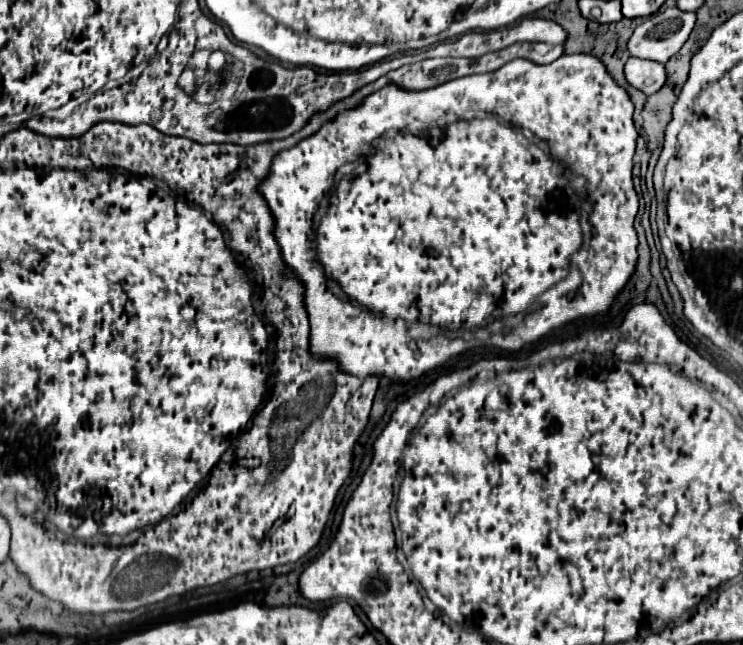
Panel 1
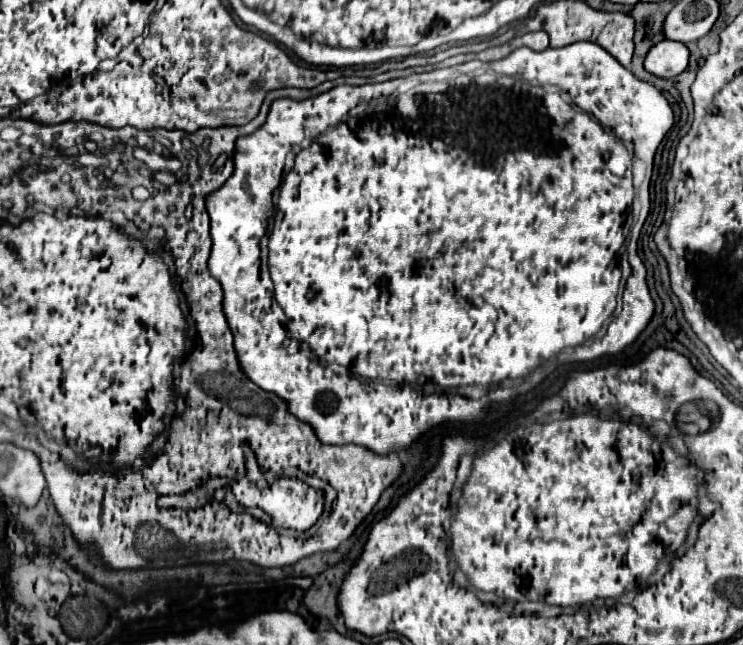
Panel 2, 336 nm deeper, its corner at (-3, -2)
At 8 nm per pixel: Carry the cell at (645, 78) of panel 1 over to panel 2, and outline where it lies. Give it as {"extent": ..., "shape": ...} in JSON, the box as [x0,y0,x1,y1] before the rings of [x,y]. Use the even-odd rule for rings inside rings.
{"extent":[645,40,689,78],"shape":[[[661,40],[645,58],[645,70],[659,78],[675,78],[687,68],[689,50],[681,42]]]}

